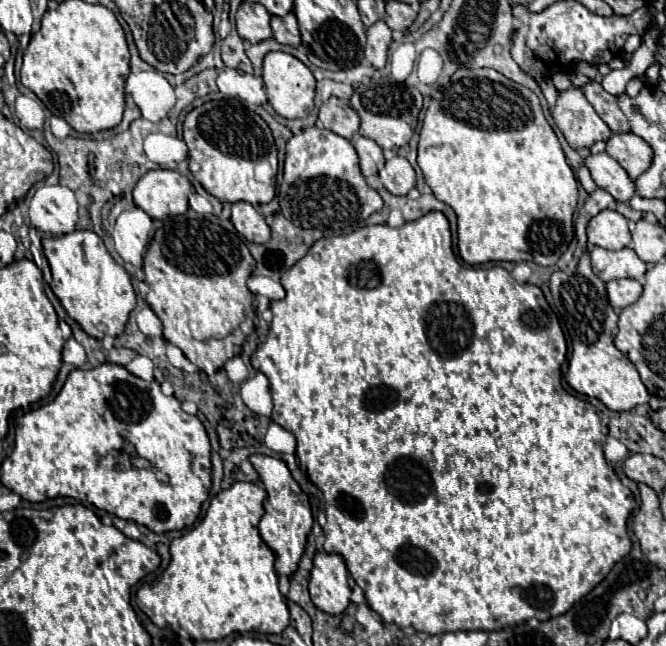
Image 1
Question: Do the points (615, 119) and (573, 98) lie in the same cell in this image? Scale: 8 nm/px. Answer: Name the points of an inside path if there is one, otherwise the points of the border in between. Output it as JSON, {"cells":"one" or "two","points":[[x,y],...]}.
{"cells":"two","points":[[580,87],[585,98],[591,103],[595,112],[601,117],[601,120],[609,126],[612,133]]}

